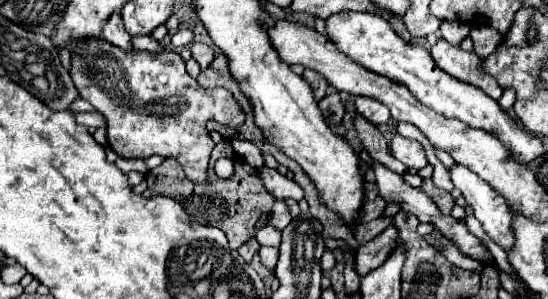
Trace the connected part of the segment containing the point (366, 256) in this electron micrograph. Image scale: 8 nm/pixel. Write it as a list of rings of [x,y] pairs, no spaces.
[[[389,226],[385,232],[381,232],[371,242],[359,246],[357,254],[355,254],[355,270],[357,270],[357,274],[365,276],[371,270],[379,268],[387,260],[387,256],[391,252],[391,248],[395,246],[397,238],[399,238],[397,236],[397,228]]]

